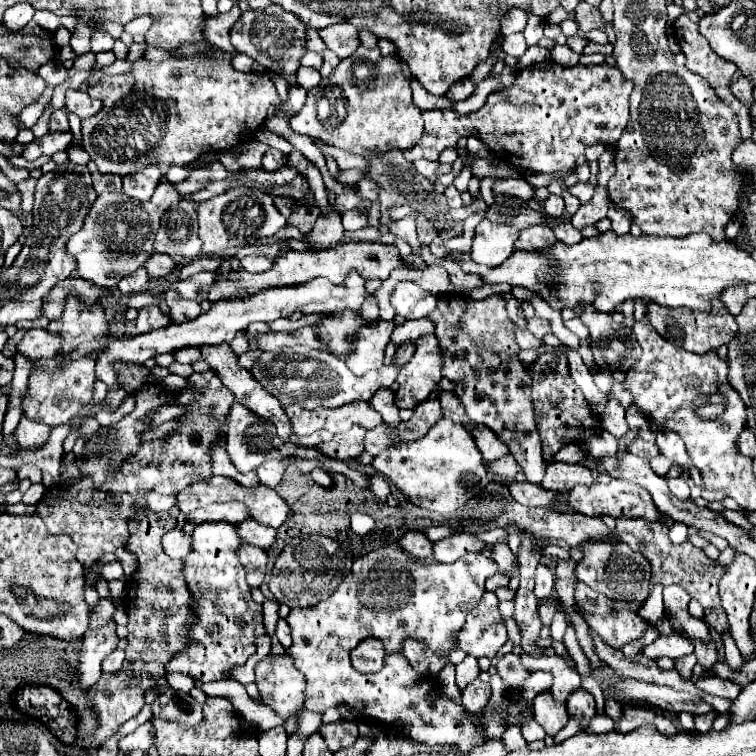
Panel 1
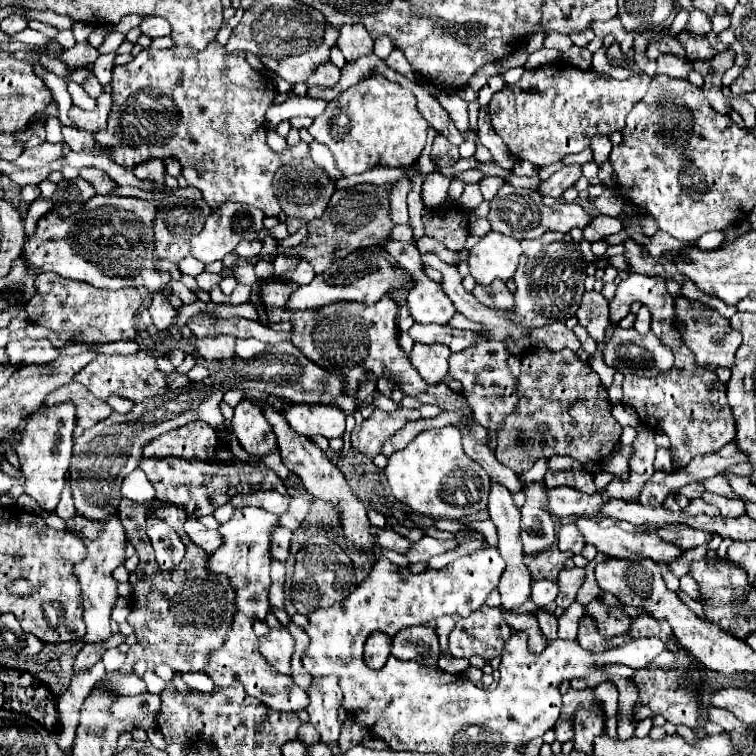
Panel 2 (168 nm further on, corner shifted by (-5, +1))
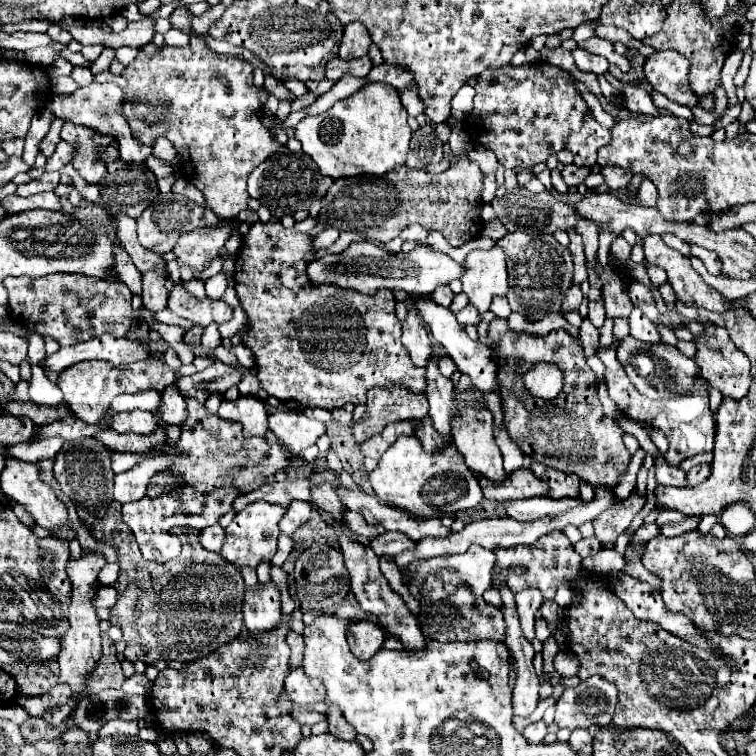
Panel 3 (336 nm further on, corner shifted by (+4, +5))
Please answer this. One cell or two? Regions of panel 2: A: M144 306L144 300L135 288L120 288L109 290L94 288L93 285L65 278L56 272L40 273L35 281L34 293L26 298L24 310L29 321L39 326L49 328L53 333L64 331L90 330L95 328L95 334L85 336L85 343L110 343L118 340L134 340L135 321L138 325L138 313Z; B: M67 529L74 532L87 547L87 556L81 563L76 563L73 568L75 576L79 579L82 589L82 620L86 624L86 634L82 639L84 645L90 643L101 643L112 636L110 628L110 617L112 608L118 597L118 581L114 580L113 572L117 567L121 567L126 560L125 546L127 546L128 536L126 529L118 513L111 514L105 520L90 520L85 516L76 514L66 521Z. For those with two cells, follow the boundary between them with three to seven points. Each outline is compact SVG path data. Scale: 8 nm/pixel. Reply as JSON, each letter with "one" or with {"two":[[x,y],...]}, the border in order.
{"A":"one","B":"one"}

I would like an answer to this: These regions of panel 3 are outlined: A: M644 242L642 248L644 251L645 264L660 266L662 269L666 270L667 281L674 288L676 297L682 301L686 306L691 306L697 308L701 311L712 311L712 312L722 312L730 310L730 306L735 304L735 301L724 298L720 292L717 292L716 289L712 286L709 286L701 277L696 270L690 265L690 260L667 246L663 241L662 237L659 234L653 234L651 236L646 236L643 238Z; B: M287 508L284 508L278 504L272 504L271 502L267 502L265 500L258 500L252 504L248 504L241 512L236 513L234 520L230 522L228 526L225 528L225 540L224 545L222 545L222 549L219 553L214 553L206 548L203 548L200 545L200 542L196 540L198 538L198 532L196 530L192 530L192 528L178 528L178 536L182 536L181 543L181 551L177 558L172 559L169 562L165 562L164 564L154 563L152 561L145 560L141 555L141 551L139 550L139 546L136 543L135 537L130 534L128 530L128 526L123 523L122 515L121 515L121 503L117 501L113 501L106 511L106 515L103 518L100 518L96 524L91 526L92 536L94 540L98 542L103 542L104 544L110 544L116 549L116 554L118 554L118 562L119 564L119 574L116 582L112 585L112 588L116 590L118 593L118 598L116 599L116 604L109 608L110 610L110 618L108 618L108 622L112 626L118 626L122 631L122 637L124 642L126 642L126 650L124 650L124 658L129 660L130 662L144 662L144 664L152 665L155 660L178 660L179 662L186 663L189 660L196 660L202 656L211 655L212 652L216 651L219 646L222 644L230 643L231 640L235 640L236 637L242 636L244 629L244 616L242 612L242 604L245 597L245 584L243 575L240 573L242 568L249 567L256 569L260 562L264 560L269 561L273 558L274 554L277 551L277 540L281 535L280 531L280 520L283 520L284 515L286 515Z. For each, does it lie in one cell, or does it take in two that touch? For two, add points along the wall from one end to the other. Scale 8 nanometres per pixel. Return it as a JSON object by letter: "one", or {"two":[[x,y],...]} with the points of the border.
{"A":"one","B":{"two":[[219,552],[225,559],[240,569]]}}

